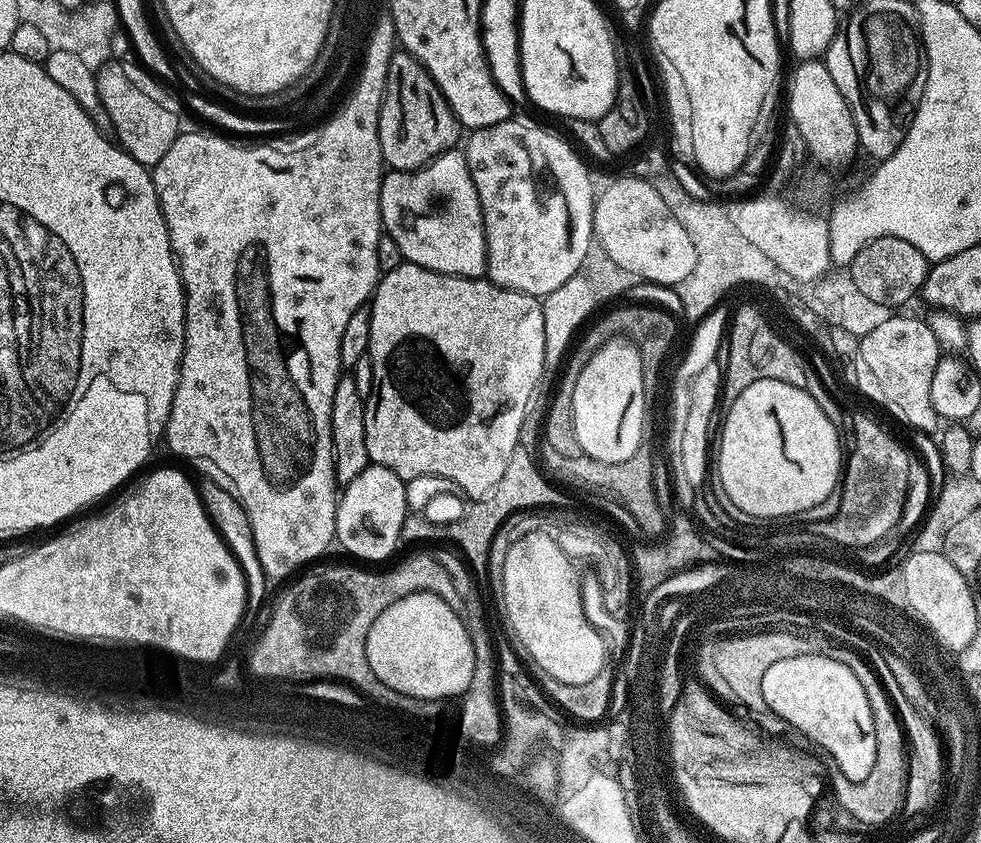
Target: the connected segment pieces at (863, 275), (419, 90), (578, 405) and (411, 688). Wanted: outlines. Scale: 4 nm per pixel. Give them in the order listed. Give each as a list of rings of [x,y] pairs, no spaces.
[[[883,236],[877,240],[871,240],[862,246],[862,250],[858,250],[854,262],[850,265],[850,275],[859,293],[865,293],[881,309],[892,308],[888,310],[896,310],[899,309],[896,308],[899,304],[904,304],[907,300],[921,295],[924,279],[928,277],[929,267],[930,261],[922,254],[922,250],[918,250],[918,246],[910,246],[910,242],[902,242],[902,238]]]
[[[403,50],[390,58],[388,81],[380,111],[380,149],[385,165],[393,172],[415,172],[444,152],[453,151],[462,125],[446,102],[442,90],[419,60]]]
[[[613,338],[606,341],[592,355],[590,362],[586,362],[582,374],[578,374],[578,386],[574,386],[574,434],[578,434],[578,446],[581,453],[589,461],[597,464],[621,464],[641,451],[642,445],[640,445],[640,439],[644,436],[644,419],[646,419],[646,412],[640,408],[640,376],[644,373],[640,368],[640,364],[643,361],[644,359],[640,356],[640,349],[636,347],[632,340],[628,338]]]
[[[411,592],[394,601],[374,618],[364,642],[368,665],[377,678],[401,696],[443,702],[447,696],[463,697],[474,676],[476,651],[459,611],[433,592]]]

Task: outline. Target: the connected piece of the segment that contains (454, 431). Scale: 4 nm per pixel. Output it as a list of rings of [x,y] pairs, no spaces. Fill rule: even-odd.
[[[402,262],[394,270],[383,273],[380,283],[370,299],[370,338],[367,356],[372,359],[372,393],[366,397],[366,450],[371,463],[394,470],[405,482],[422,478],[422,474],[434,474],[438,478],[450,478],[462,486],[464,496],[475,502],[484,499],[506,471],[506,462],[521,443],[520,431],[524,428],[524,415],[528,403],[546,373],[544,355],[544,306],[535,296],[527,296],[509,288],[499,288],[487,278],[471,280],[465,276],[451,276],[434,270],[426,270],[417,264]]]

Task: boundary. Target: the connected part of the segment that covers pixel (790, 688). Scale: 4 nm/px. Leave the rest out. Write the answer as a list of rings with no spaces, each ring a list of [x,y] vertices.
[[[806,650],[800,656],[782,658],[762,674],[762,693],[777,712],[792,720],[797,733],[809,736],[820,752],[828,752],[832,762],[840,762],[853,780],[868,774],[876,761],[874,714],[862,690],[862,682],[854,678],[854,670],[835,655]]]

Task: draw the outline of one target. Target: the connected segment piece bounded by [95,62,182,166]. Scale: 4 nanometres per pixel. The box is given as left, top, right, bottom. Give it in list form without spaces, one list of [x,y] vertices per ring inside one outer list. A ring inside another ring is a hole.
[[[109,62],[95,73],[96,96],[116,131],[115,139],[119,147],[128,152],[139,164],[154,166],[162,162],[162,154],[174,146],[176,137],[182,131],[180,120],[175,116],[172,108],[159,105],[142,93],[130,82],[125,65]],[[120,139],[120,140],[119,140]]]

